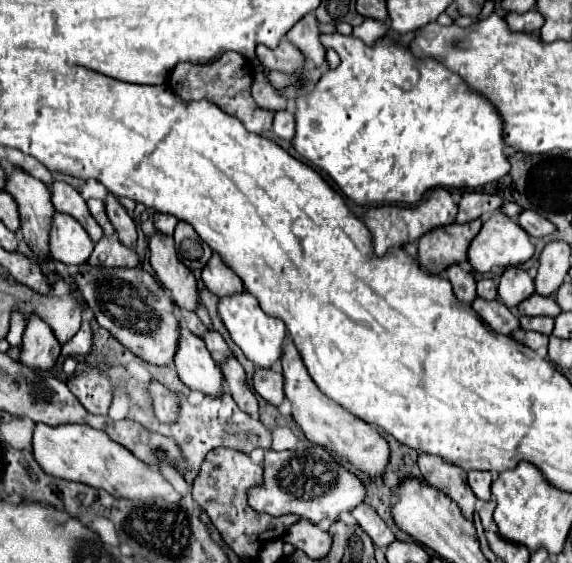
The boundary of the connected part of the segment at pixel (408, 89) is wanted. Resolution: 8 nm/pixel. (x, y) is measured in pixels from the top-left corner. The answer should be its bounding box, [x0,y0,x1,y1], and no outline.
[293,34,509,206]

